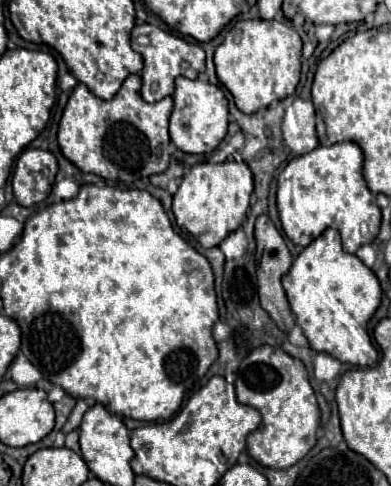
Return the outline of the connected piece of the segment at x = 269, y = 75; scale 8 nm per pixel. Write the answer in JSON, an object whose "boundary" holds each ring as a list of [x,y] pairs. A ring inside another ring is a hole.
{"boundary":[[[262,18],[236,22],[214,52],[216,74],[244,114],[254,114],[268,108],[274,100],[294,94],[300,80],[300,58],[302,40],[298,32],[282,22]]]}

